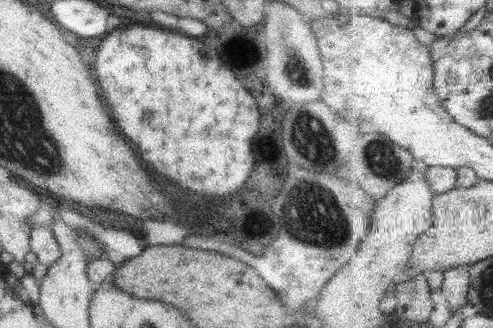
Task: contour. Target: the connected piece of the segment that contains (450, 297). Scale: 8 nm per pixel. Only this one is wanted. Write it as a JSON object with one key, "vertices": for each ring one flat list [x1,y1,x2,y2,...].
{"vertices":[[466,264,445,271,443,295,445,297,445,305,448,305,452,312,465,305,470,305,470,267,470,264]]}

